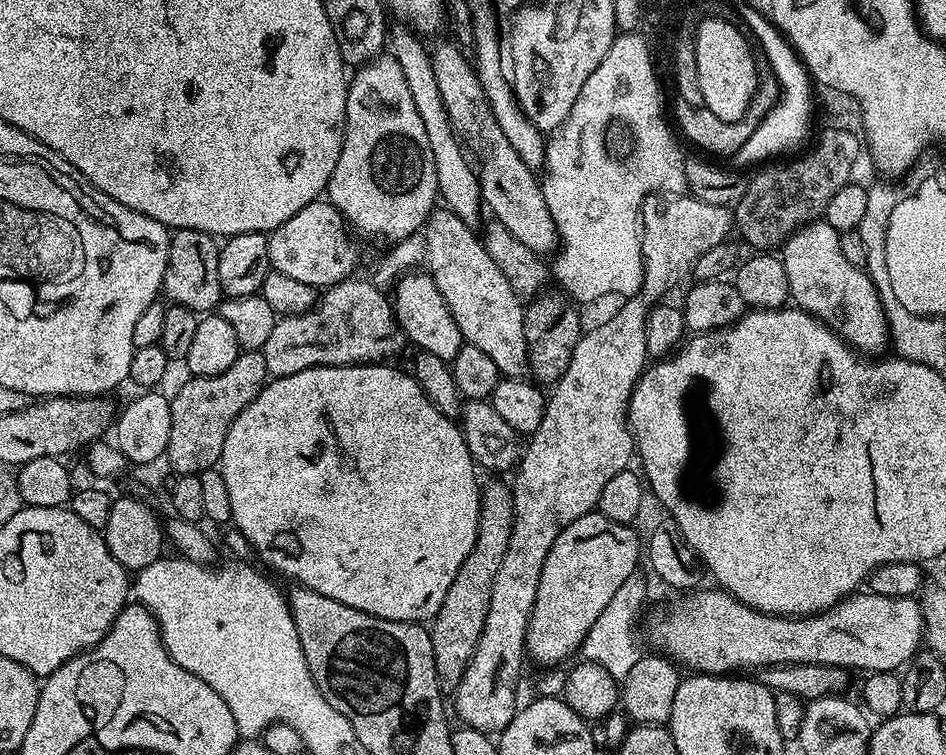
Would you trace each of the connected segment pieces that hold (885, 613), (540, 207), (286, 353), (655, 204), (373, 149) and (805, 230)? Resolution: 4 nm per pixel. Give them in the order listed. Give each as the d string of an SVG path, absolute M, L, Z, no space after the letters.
M723 590L704 591L697 591L689 595L692 596L689 600L674 605L652 628L657 642L665 648L663 651L677 665L700 674L736 674L741 671L739 668L759 670L769 664L833 664L835 668L861 668L864 674L896 672L903 669L922 648L923 614L919 603L910 596L879 596L860 590L845 596L833 608L819 612L817 616L793 618L759 612Z
M452 42L431 45L430 55L434 66L434 79L438 82L438 90L442 92L442 102L450 120L450 126L456 139L471 153L474 160L474 155L476 155L475 163L478 165L480 177L480 198L486 205L487 211L489 208L496 215L493 216L495 223L506 226L506 230L510 230L510 234L514 234L514 238L518 238L518 242L530 246L530 250L534 250L538 254L552 251L555 253L560 244L560 236L556 233L554 218L550 216L550 206L546 206L546 198L540 189L541 181L538 179L537 173L529 169L525 162L522 162L517 151L506 140L506 135L502 134L502 129L495 121L487 98L484 97L482 86L479 85L473 61Z
M351 276L338 283L329 285L320 296L320 301L310 311L300 315L283 316L277 319L273 333L260 349L264 353L268 373L271 377L288 377L302 370L318 368L322 365L348 365L359 363L377 363L390 358L406 341L403 332L395 320L395 311L391 301L385 297L385 291L369 279L356 280Z
M683 194L678 197L660 197L648 202L647 209L643 211L641 222L643 224L640 233L642 242L642 258L644 259L644 286L642 296L656 302L664 296L684 275L691 273L696 267L698 258L706 250L718 246L722 241L729 239L733 231L733 213L723 204L711 204L702 202L697 196Z
M381 54L359 65L351 73L346 94L346 122L342 154L338 154L338 166L330 174L326 199L344 217L349 229L357 237L377 236L387 242L407 241L428 223L428 215L438 204L438 174L434 162L434 150L430 150L430 138L426 138L426 126L414 106L410 86L402 74L402 66L390 54Z
M819 218L797 229L784 241L782 259L786 266L788 295L795 307L819 318L827 328L837 332L850 347L855 348L865 357L879 357L883 353L880 351L884 347L886 349L889 347L888 319L880 301L880 294L876 291L875 282L864 268L846 262L846 257L842 254L842 246L840 245L840 233L834 230L834 226L830 226L825 220Z

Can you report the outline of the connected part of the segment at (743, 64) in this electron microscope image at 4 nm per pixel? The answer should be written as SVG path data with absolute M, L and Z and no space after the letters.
M704 18L695 30L698 86L702 90L703 107L723 122L742 118L759 84L753 45L752 48L748 45L749 37L732 23L731 19Z

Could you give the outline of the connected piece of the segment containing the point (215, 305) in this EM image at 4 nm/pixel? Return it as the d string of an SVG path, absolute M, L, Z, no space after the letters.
M177 228L168 242L168 261L164 275L163 295L169 296L172 304L181 304L197 314L208 314L219 309L222 299L218 278L218 258L220 244L217 237L208 232L189 228Z

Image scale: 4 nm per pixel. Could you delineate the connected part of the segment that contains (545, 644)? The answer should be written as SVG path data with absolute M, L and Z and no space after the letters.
M598 510L588 512L582 518L570 522L558 538L554 538L554 546L546 554L546 562L542 566L542 576L538 582L538 594L534 598L534 608L528 619L528 633L524 638L526 652L540 664L546 666L560 666L567 656L577 655L581 651L581 644L590 633L590 628L597 621L602 610L614 593L637 573L636 566L642 562L642 536L635 532L632 524L614 522L606 518Z

